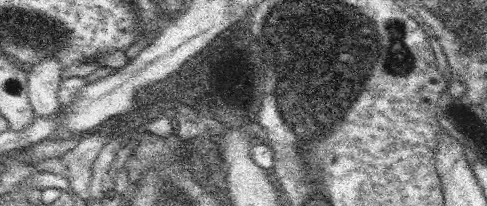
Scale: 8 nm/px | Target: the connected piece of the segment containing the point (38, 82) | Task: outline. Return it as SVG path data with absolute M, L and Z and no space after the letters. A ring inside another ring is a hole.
M47 56L28 72L28 100L37 118L54 118L63 110L58 98L62 82L59 58Z

